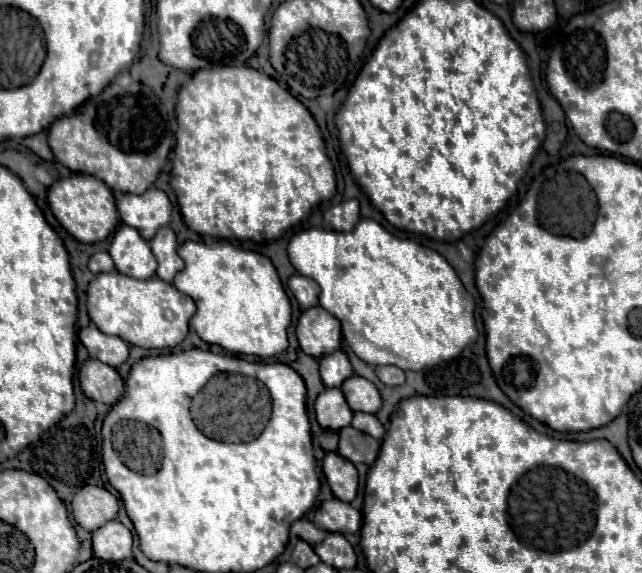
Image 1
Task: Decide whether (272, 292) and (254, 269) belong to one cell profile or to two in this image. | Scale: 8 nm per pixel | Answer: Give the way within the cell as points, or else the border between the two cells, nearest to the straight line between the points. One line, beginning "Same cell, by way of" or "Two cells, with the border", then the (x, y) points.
Same cell, by way of (264, 280)

